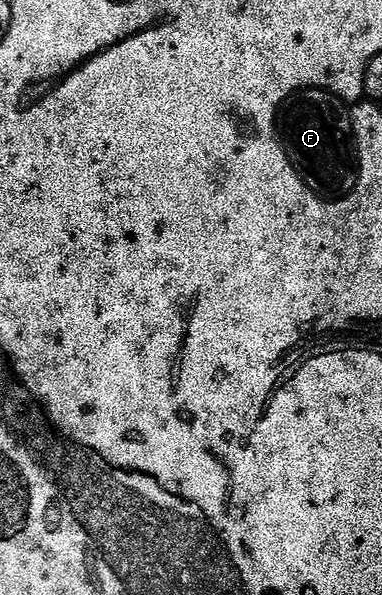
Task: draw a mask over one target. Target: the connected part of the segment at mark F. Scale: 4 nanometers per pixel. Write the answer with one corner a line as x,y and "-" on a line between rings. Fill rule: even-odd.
306,89
284,99
277,113
277,140
281,142
282,149
289,155
290,163
297,168
303,185
326,201
343,199
357,188
357,168
351,154
351,123
346,112
344,115
341,110
342,104
329,92

